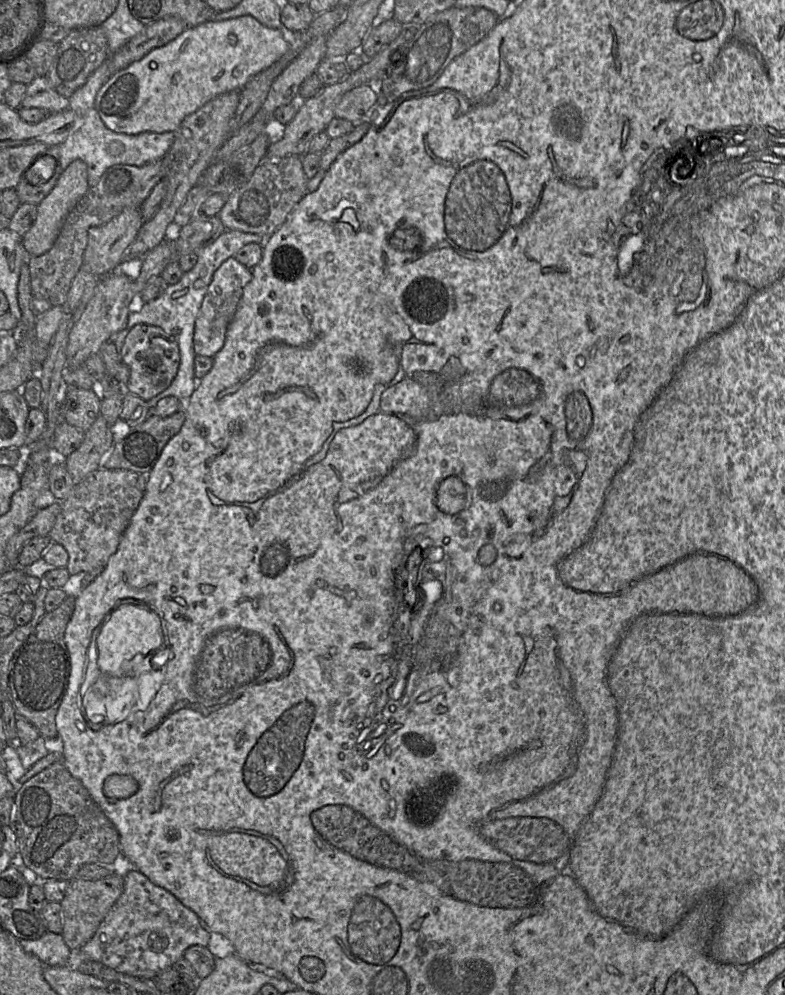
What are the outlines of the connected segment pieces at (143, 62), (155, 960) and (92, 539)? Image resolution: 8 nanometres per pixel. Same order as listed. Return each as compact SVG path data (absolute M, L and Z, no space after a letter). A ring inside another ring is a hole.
M252 16L207 21L187 27L166 45L113 73L97 93L94 106L105 126L116 133L174 132L185 117L223 93L241 90L251 77L270 67L288 50L289 43L281 30L264 26Z
M137 870L124 876L124 890L119 899L107 913L94 936L79 949L92 960L131 976L154 979L160 972L180 958L187 948L193 945L207 947L210 931L205 929L198 916L184 906L173 894L152 883L144 874Z
M100 468L75 483L72 493L61 501L61 512L49 533L52 543L61 544L69 560L66 569L81 578L83 586L102 573L109 558L117 551L146 490L147 475L128 470Z

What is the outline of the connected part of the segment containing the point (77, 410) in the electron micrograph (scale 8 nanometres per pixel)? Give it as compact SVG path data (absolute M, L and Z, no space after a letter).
M68 386L61 404L65 422L82 430L88 430L100 415L100 399L92 390Z

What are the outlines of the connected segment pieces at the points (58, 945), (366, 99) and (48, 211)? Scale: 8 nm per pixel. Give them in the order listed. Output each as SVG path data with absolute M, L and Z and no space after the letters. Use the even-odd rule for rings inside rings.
M47 931L38 939L20 939L18 942L24 951L37 957L44 966L68 966L71 949L61 934Z
M368 85L355 87L343 95L335 108L335 115L356 124L369 116L377 100L377 94Z
M76 160L62 172L51 192L37 205L36 219L21 238L23 247L30 257L41 256L51 249L67 215L88 189L87 165L82 160Z

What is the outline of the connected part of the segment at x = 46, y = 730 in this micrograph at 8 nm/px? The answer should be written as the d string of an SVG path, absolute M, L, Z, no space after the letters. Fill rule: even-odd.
M67 597L56 609L46 612L11 661L9 699L17 714L35 726L45 739L58 735L56 715L67 692L69 677L72 675L75 683L81 682L87 655L87 649L69 650L65 641L65 631L73 615L75 601L76 597Z

